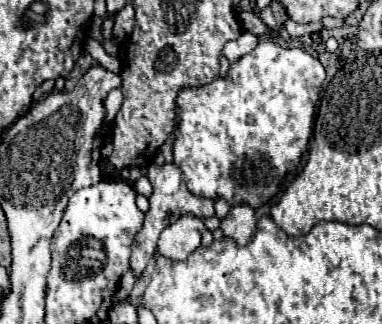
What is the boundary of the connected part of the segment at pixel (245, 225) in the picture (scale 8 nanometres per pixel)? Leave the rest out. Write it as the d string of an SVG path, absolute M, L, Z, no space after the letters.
M247 203L233 205L227 217L221 221L225 237L237 241L237 245L247 245L255 233L255 211Z

